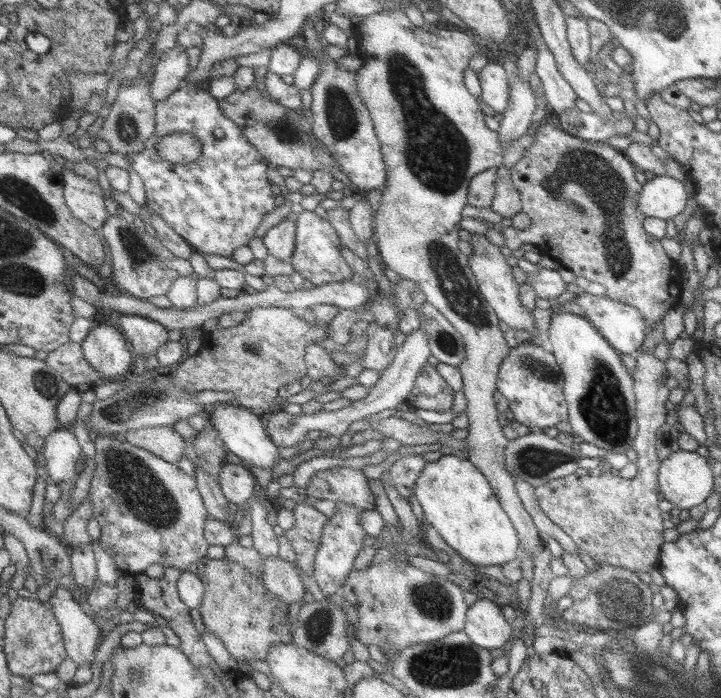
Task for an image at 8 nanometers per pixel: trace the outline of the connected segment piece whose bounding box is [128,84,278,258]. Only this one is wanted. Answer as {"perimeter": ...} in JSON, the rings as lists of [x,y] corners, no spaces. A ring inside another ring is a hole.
{"perimeter":[[[186,85],[177,90],[170,98],[157,104],[157,130],[155,139],[148,144],[144,153],[128,155],[131,166],[145,180],[147,186],[147,206],[153,214],[159,214],[177,233],[180,233],[193,246],[204,254],[216,254],[233,258],[241,246],[248,246],[256,238],[256,230],[262,226],[264,218],[278,208],[272,180],[268,176],[269,160],[258,148],[249,142],[249,138],[239,124],[232,120],[222,108],[221,102],[210,94],[203,85]],[[192,133],[202,141],[204,154],[194,162],[176,164],[166,160],[158,152],[159,140],[170,135]]]}

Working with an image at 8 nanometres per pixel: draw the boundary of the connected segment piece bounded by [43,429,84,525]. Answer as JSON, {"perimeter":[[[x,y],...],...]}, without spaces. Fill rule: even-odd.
{"perimeter":[[[62,429],[51,434],[44,444],[44,455],[46,462],[49,464],[46,467],[47,473],[45,473],[53,483],[60,488],[61,496],[60,500],[54,506],[54,520],[65,525],[72,515],[74,514],[74,507],[72,507],[72,500],[74,500],[74,488],[76,482],[78,482],[78,462],[82,460],[84,453],[82,452],[82,444],[78,440],[78,436],[70,429]]]}

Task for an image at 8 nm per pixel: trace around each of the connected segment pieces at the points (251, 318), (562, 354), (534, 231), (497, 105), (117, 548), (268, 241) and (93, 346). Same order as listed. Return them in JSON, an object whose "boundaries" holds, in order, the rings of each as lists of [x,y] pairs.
{"boundaries":[[[[260,307],[247,311],[246,322],[234,328],[223,328],[222,330],[210,331],[210,344],[206,344],[204,352],[188,357],[173,376],[179,387],[189,391],[204,392],[214,390],[216,392],[233,392],[237,396],[236,403],[250,409],[255,413],[266,415],[274,409],[274,398],[280,396],[281,388],[290,386],[306,378],[309,374],[306,355],[311,344],[322,342],[331,338],[329,324],[325,322],[318,325],[308,324],[288,308]]],[[[555,313],[548,326],[547,339],[552,343],[552,354],[563,374],[563,395],[569,414],[567,421],[572,427],[571,436],[578,436],[581,442],[590,442],[610,452],[626,454],[629,448],[633,448],[633,440],[637,435],[637,420],[633,393],[634,379],[622,363],[622,354],[611,346],[589,320],[580,315]]],[[[551,118],[541,122],[540,126],[532,128],[532,134],[534,142],[525,156],[514,164],[509,169],[509,175],[514,185],[514,188],[519,192],[521,196],[521,211],[527,214],[531,218],[531,225],[524,230],[518,230],[514,227],[501,228],[501,232],[504,237],[503,248],[506,252],[518,250],[522,244],[534,244],[538,246],[539,252],[544,255],[548,255],[553,260],[557,261],[563,267],[567,267],[570,272],[574,272],[576,277],[582,277],[590,282],[602,285],[606,289],[605,297],[610,300],[618,301],[622,304],[628,304],[642,315],[644,324],[646,327],[646,334],[650,334],[657,322],[663,319],[666,311],[672,308],[674,305],[680,304],[681,300],[681,287],[684,285],[684,281],[681,277],[681,272],[677,262],[670,259],[666,252],[662,248],[660,239],[654,238],[649,232],[645,231],[643,222],[645,216],[638,210],[637,200],[639,199],[643,184],[640,184],[634,174],[638,170],[630,159],[625,156],[624,152],[615,150],[610,144],[606,143],[587,143],[582,142],[572,135],[562,131],[562,128],[558,128],[557,123]]],[[[487,64],[476,73],[480,82],[480,98],[495,110],[503,112],[508,104],[509,89],[506,82],[506,74],[500,64]]],[[[99,435],[94,437],[94,441],[97,450],[97,470],[91,491],[94,519],[98,520],[103,531],[99,542],[106,552],[114,556],[117,566],[134,576],[146,572],[154,564],[186,572],[190,564],[198,564],[201,559],[205,559],[211,546],[206,538],[210,512],[196,477],[184,472],[173,461],[164,460],[128,440],[121,442],[116,437]]],[[[286,217],[268,231],[263,242],[276,258],[292,261],[297,249],[297,221]]],[[[94,319],[95,329],[83,342],[83,349],[90,364],[101,372],[104,381],[124,379],[135,364],[135,352],[130,350],[124,332],[100,319]]]]}

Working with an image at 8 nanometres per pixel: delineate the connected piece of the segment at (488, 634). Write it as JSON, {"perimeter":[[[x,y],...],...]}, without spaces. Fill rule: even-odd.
{"perimeter":[[[477,599],[470,605],[466,612],[466,627],[464,633],[468,638],[479,647],[490,650],[502,648],[511,639],[512,626],[503,616],[502,606],[486,599]]]}

